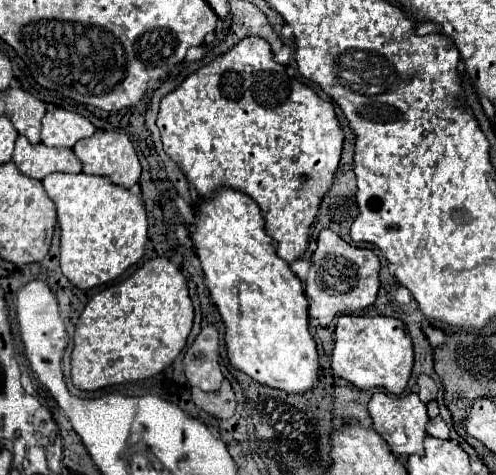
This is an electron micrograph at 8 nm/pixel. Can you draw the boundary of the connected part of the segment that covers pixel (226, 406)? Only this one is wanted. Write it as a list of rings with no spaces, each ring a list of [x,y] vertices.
[[[225,379],[219,391],[213,393],[205,393],[201,389],[191,389],[191,399],[197,407],[201,407],[203,411],[211,413],[213,417],[219,419],[227,419],[235,413],[237,401],[235,401],[235,393],[231,389],[231,383]]]

